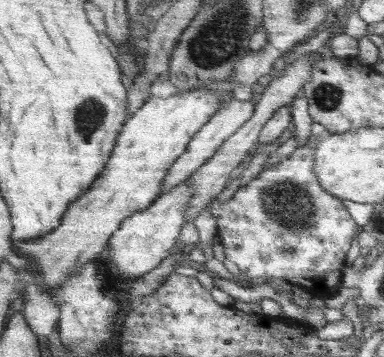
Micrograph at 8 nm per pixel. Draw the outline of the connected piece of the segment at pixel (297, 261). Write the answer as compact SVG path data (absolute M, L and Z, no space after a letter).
M300 143L287 159L261 170L246 186L239 187L231 199L225 203L213 200L208 207L215 218L216 236L221 238L225 257L235 263L241 277L285 279L307 289L314 298L325 300L339 289L347 251L353 237L360 235L361 226L349 217L343 200L322 187L315 175L314 161L314 149Z

